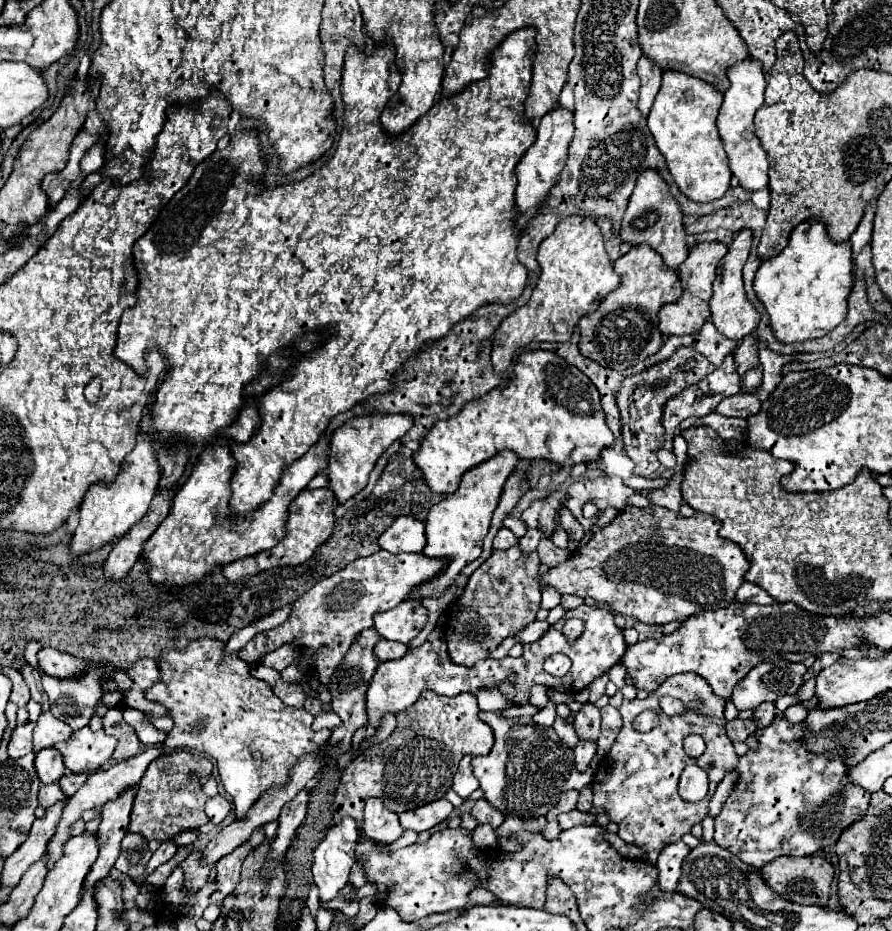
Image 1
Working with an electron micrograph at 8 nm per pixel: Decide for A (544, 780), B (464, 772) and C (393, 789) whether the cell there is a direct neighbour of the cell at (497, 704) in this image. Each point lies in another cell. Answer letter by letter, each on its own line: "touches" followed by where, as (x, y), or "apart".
A: touches (490, 711)
B: apart
C: touches (476, 702)

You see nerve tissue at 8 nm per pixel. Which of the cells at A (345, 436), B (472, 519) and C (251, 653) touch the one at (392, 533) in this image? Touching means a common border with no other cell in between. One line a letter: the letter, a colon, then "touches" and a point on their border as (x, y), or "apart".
A: apart
B: touches (425, 537)
C: touches (400, 553)

